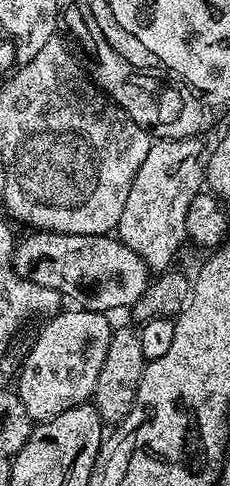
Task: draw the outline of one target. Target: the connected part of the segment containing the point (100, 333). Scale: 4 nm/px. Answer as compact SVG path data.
M64 308L45 321L48 323L41 328L20 370L18 386L21 402L33 423L49 422L54 416L62 416L62 412L85 405L91 399L114 329L113 323L108 323L108 318L107 313L96 310Z

